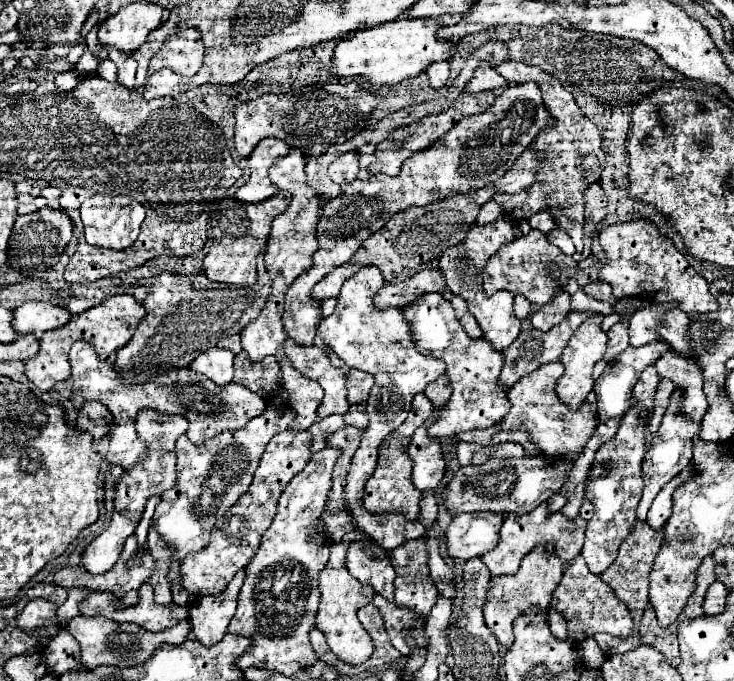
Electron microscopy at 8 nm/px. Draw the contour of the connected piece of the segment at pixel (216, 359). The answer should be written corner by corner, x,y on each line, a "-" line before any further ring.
213,347
213,349
207,349
205,353
201,353
189,367
201,375
207,375
215,385
223,387
233,381
233,375
235,375
233,359
235,359
235,355
231,351

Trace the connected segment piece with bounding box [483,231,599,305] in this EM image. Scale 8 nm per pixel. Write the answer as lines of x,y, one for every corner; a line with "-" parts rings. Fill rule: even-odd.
531,231
529,235
517,237
513,243
503,245
487,263
483,271
483,289
487,295
493,295
495,291
509,291
513,295
521,293
527,297
527,301
535,305
545,305
549,303
559,291
561,285
567,283
567,279
577,271
585,269
591,265
596,265
599,260
595,256
589,256
577,263
565,253
561,253
559,247
551,245
549,239
541,231

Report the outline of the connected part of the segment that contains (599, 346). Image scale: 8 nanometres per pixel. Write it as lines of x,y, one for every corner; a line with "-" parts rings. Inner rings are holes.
595,315
591,319
587,319
585,323
579,325
579,329
575,331
575,335
571,337
569,345
565,347
563,355
561,355
561,363
565,367
565,373
563,377
557,381
557,395
559,399
569,405
571,409
579,409
581,403
585,401
585,397
589,395
589,391
593,389
593,377
591,377
591,371
595,367
597,361
603,359
605,355
605,345
607,345
607,333
601,331
601,321
603,321
603,315

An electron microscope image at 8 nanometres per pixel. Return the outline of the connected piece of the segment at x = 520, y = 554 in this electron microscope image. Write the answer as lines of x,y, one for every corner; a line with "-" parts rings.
541,503
535,511
527,513
527,515
505,515
503,517
503,525
499,531
499,543
493,551
487,551
481,559
483,563
489,567
489,571
493,575
511,575
517,573
521,559
537,545
537,543
549,543
555,541
555,553
559,559
563,559
563,563
575,559
581,553
583,547
583,539
585,539
585,525
587,521
583,521
581,517
569,519
561,513
547,513
547,505

